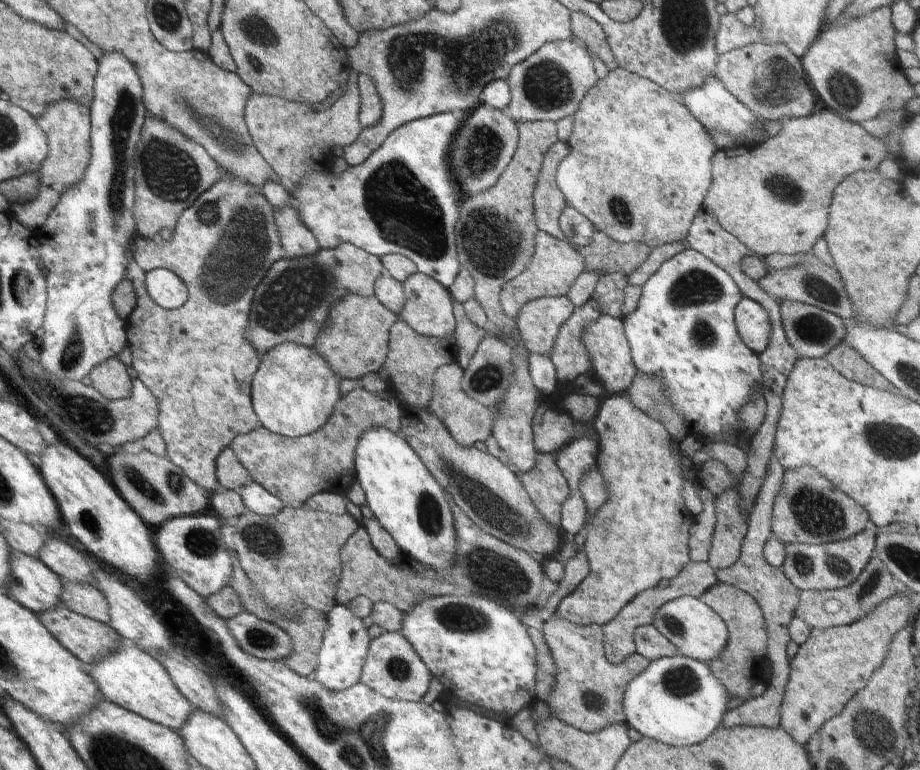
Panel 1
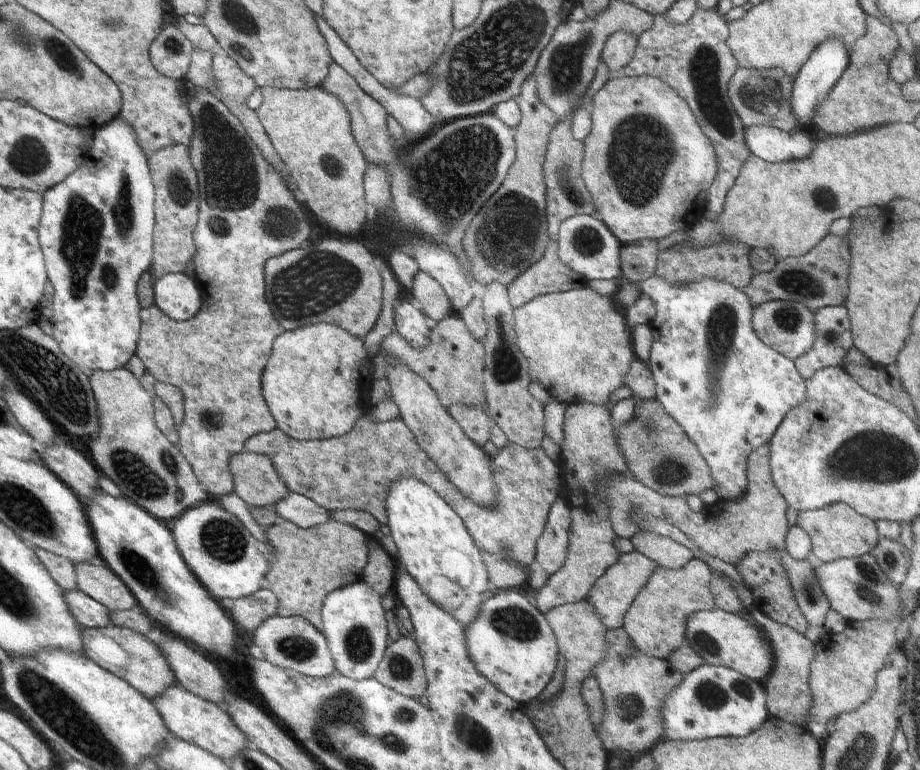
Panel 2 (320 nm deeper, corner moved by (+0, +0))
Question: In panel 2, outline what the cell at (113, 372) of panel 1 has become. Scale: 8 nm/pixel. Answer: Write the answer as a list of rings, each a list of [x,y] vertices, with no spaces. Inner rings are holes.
[[[125,367],[111,371],[92,371],[89,381],[99,412],[99,438],[96,438],[91,444],[90,456],[101,474],[110,478],[125,498],[128,496],[132,502],[142,500],[142,502],[136,502],[138,507],[142,507],[153,517],[168,523],[178,518],[186,509],[208,500],[207,490],[196,478],[192,467],[180,449],[168,440],[168,436],[164,436],[158,430],[154,420],[151,393],[140,385],[132,372]]]

